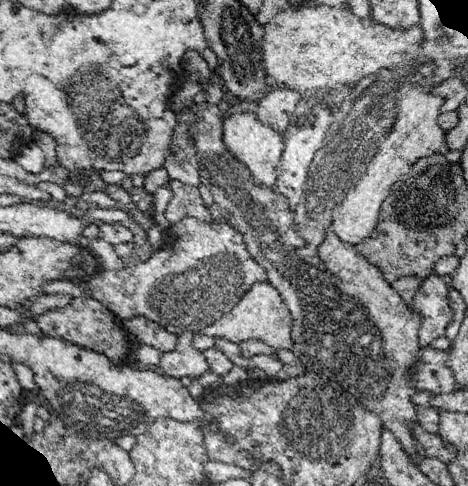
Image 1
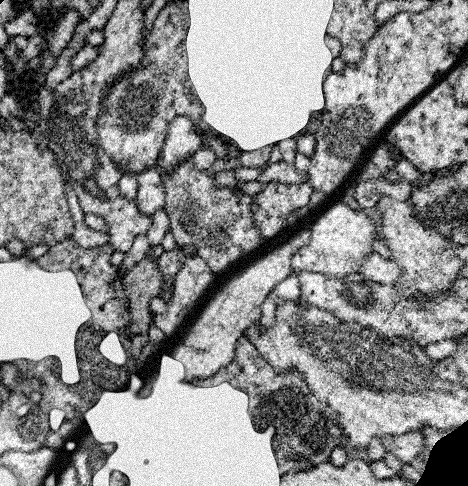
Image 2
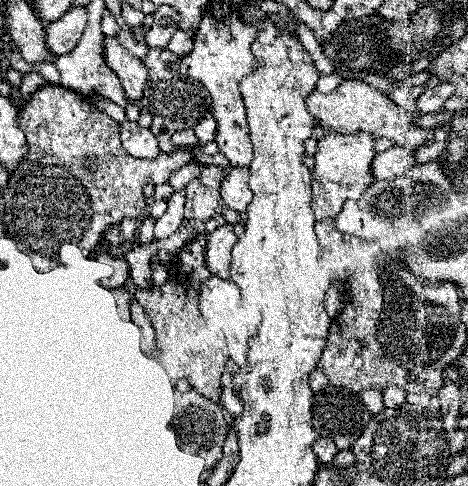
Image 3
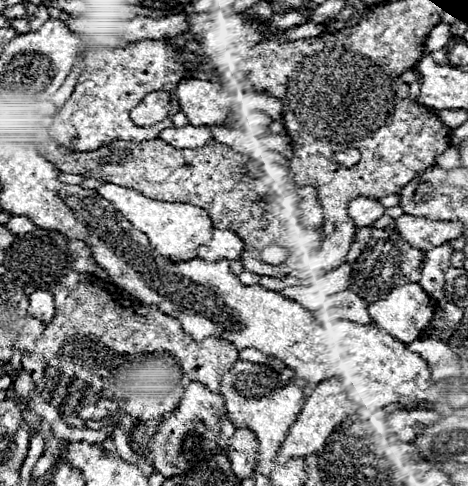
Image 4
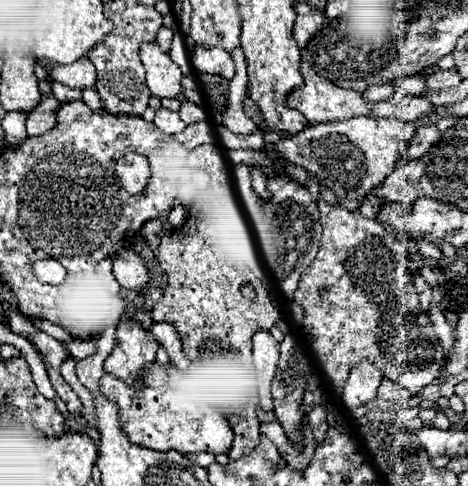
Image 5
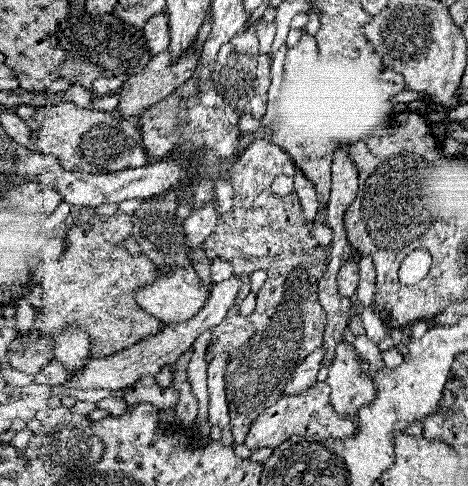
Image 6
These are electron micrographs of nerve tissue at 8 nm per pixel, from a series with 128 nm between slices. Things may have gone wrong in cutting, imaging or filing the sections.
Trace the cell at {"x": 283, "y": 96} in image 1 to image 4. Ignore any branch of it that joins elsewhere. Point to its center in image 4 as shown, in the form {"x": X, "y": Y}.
{"x": 241, "y": 447}

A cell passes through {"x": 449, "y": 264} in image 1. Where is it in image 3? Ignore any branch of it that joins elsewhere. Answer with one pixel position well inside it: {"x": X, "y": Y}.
{"x": 393, "y": 397}

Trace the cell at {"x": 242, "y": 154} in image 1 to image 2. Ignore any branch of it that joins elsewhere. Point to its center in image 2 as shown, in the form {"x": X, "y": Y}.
{"x": 341, "y": 235}

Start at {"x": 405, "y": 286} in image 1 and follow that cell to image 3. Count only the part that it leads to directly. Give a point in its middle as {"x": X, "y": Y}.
{"x": 318, "y": 382}

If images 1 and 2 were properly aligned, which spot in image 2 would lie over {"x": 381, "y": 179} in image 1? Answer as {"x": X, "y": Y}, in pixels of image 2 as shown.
{"x": 301, "y": 381}

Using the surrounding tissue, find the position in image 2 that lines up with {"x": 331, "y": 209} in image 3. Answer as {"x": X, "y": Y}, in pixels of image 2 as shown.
{"x": 322, "y": 268}

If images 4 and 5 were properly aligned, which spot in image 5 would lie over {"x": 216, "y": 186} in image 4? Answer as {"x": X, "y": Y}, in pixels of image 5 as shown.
{"x": 205, "y": 280}

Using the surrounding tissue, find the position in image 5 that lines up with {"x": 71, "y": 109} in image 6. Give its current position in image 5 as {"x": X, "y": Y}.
{"x": 380, "y": 109}

